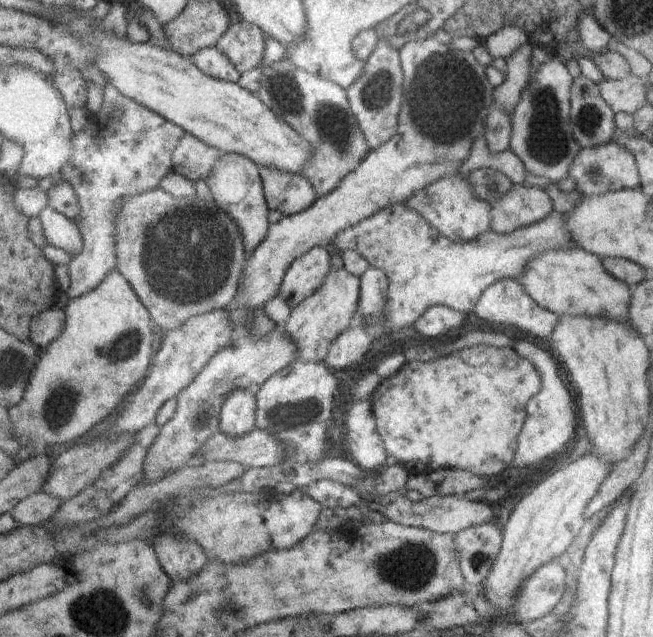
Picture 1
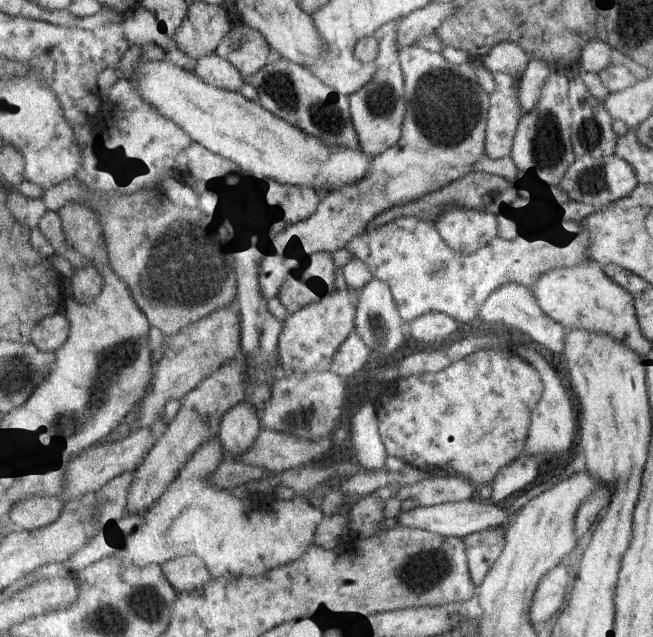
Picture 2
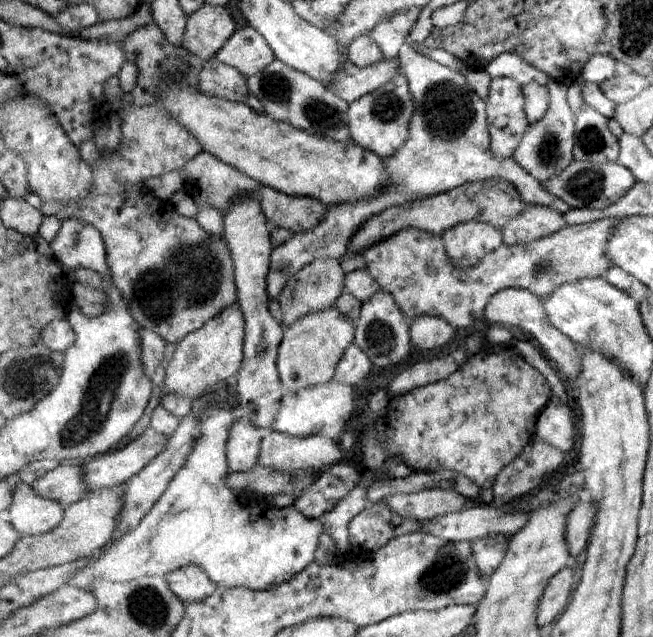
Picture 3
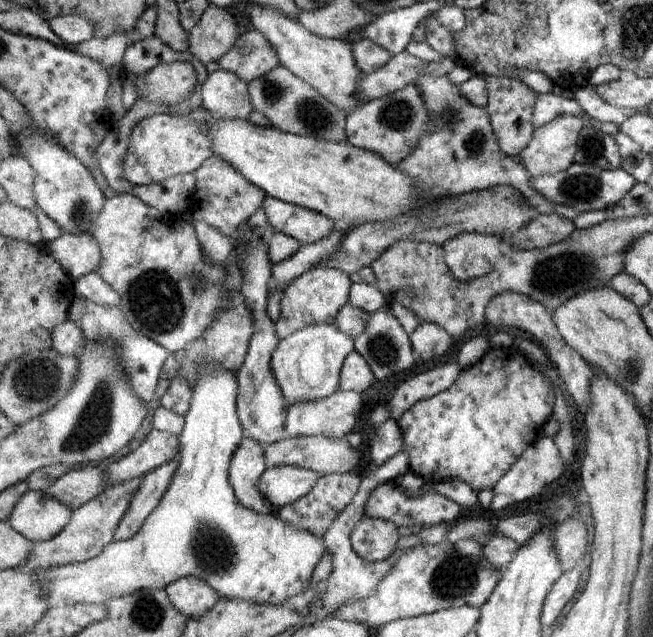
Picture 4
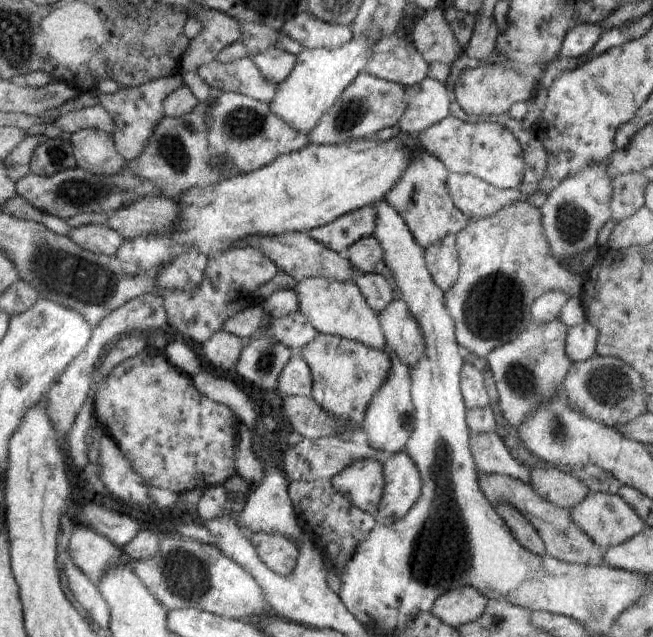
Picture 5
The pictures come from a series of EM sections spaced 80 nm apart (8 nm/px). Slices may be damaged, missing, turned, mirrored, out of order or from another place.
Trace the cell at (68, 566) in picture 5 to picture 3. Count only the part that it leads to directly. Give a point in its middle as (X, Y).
(554, 603)

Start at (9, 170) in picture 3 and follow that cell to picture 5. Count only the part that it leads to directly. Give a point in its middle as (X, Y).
(627, 194)

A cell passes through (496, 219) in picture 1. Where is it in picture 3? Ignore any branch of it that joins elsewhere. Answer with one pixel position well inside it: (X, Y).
(540, 221)

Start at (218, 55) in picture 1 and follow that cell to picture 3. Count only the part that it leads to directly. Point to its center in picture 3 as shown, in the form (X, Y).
(221, 81)

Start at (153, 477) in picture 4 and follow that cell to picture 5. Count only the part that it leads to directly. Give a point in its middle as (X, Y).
(521, 530)

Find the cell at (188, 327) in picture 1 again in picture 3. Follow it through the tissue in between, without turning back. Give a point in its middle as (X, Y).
(214, 355)

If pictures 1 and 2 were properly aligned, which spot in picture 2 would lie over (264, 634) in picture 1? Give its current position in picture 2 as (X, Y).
(264, 634)

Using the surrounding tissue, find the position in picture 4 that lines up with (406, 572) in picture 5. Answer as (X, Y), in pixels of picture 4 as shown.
(246, 572)

